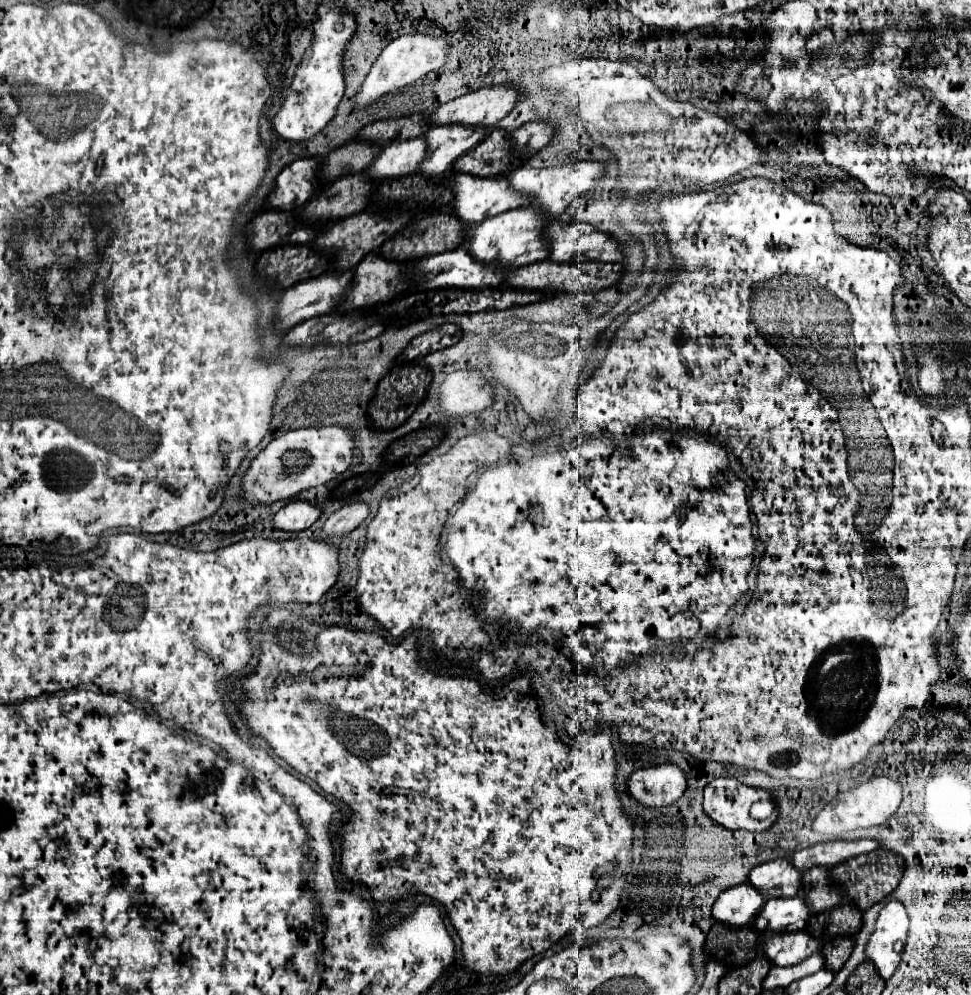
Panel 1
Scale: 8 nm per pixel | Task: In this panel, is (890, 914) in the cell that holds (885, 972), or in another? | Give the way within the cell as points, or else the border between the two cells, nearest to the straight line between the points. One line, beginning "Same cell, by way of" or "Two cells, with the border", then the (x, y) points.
Same cell, by way of (877, 947), (889, 934)

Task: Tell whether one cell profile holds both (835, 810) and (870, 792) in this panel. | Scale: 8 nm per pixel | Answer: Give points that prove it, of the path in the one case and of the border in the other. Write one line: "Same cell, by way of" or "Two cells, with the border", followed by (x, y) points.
Same cell, by way of (854, 808)

